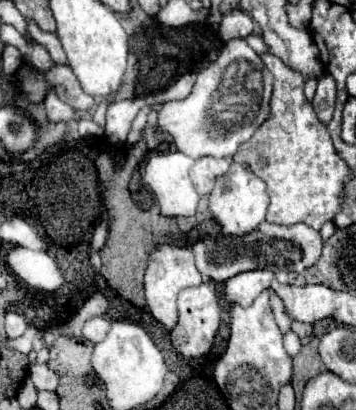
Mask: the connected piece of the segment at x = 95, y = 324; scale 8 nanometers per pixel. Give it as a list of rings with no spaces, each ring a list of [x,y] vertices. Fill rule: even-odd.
[[[91,318],[91,320],[85,322],[81,334],[83,334],[87,340],[91,340],[91,342],[101,342],[101,340],[105,338],[109,326],[111,326],[111,322],[105,320],[105,318]]]

